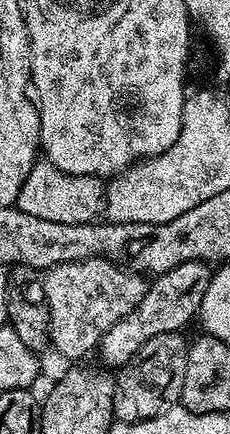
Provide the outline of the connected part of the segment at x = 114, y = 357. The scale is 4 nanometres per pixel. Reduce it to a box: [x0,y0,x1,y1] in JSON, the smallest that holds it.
[99,260,212,370]

